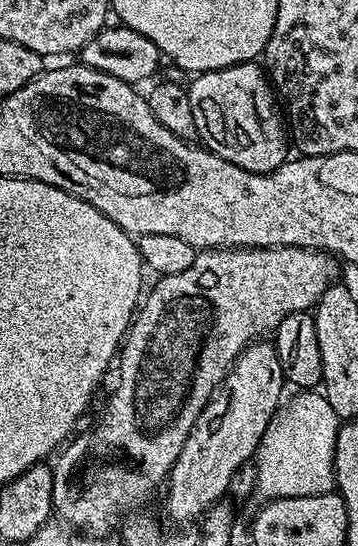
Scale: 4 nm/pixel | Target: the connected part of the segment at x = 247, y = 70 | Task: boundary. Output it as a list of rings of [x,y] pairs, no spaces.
[[[259,63],[235,64],[199,73],[191,80],[187,89],[195,128],[209,151],[251,173],[270,173],[285,163],[290,154],[286,122],[269,77]]]

